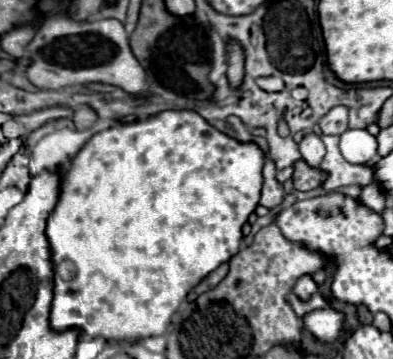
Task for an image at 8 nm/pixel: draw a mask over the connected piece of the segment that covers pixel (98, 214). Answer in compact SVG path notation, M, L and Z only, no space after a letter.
M163 110L155 116L149 116L145 120L137 120L131 124L117 124L103 132L97 132L69 162L69 166L63 172L63 184L59 202L49 216L47 222L47 238L53 252L53 266L55 266L55 296L51 304L51 326L55 330L67 330L67 328L79 328L81 338L91 340L97 336L103 336L107 340L137 340L147 336L165 334L165 328L179 308L181 300L193 290L207 274L211 274L215 268L219 268L223 262L229 262L241 246L241 228L247 222L249 214L255 212L259 204L259 192L263 186L261 168L265 164L263 152L255 148L255 144L239 144L237 140L229 138L227 134L213 128L205 118L201 118L193 110Z

